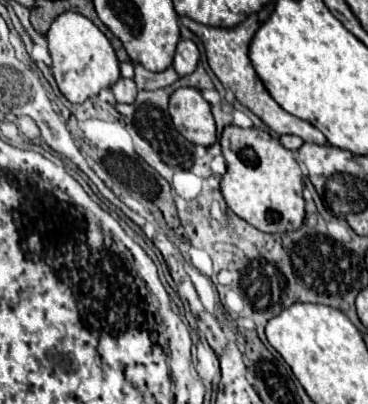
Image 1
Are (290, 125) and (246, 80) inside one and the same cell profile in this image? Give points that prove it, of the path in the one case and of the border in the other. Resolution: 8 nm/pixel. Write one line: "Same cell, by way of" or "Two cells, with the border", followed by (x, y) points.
Same cell, by way of (263, 105)

